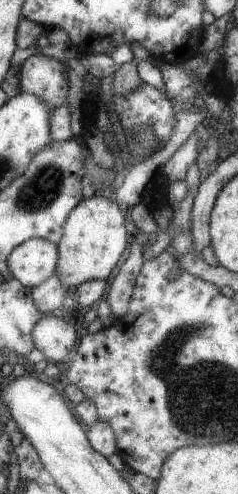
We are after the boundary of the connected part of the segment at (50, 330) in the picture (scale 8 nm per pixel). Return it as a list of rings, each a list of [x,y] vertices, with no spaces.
[[[51,313],[42,315],[41,318],[34,324],[31,331],[32,341],[35,348],[38,349],[44,356],[46,361],[63,365],[66,354],[74,348],[78,342],[80,330],[75,326],[73,321],[66,317],[55,317]]]

